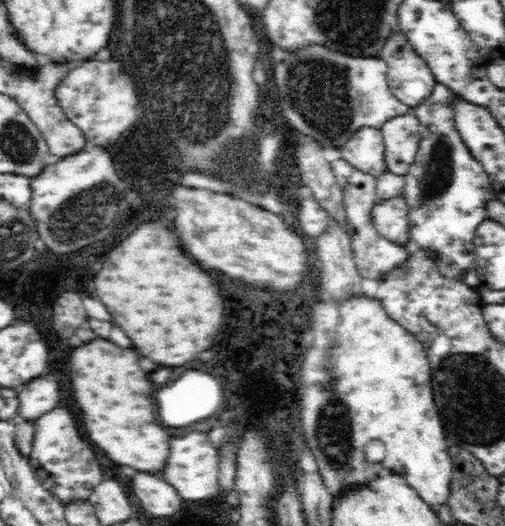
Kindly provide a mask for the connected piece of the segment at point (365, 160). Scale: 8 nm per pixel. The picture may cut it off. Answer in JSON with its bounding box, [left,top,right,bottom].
[339,127,386,178]

